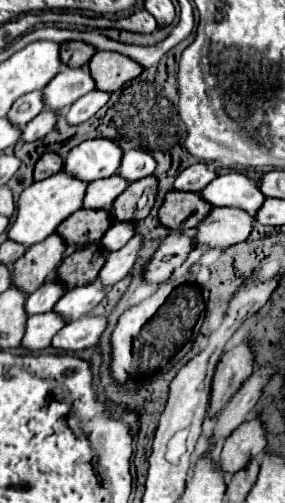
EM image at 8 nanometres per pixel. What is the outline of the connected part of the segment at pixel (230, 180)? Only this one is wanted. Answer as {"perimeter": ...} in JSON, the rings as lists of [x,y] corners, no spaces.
{"perimeter":[[[237,172],[217,176],[215,180],[211,180],[207,188],[199,192],[199,196],[215,208],[221,208],[221,206],[241,208],[247,214],[257,212],[257,208],[261,208],[265,200],[261,192],[257,192],[257,184]]]}

